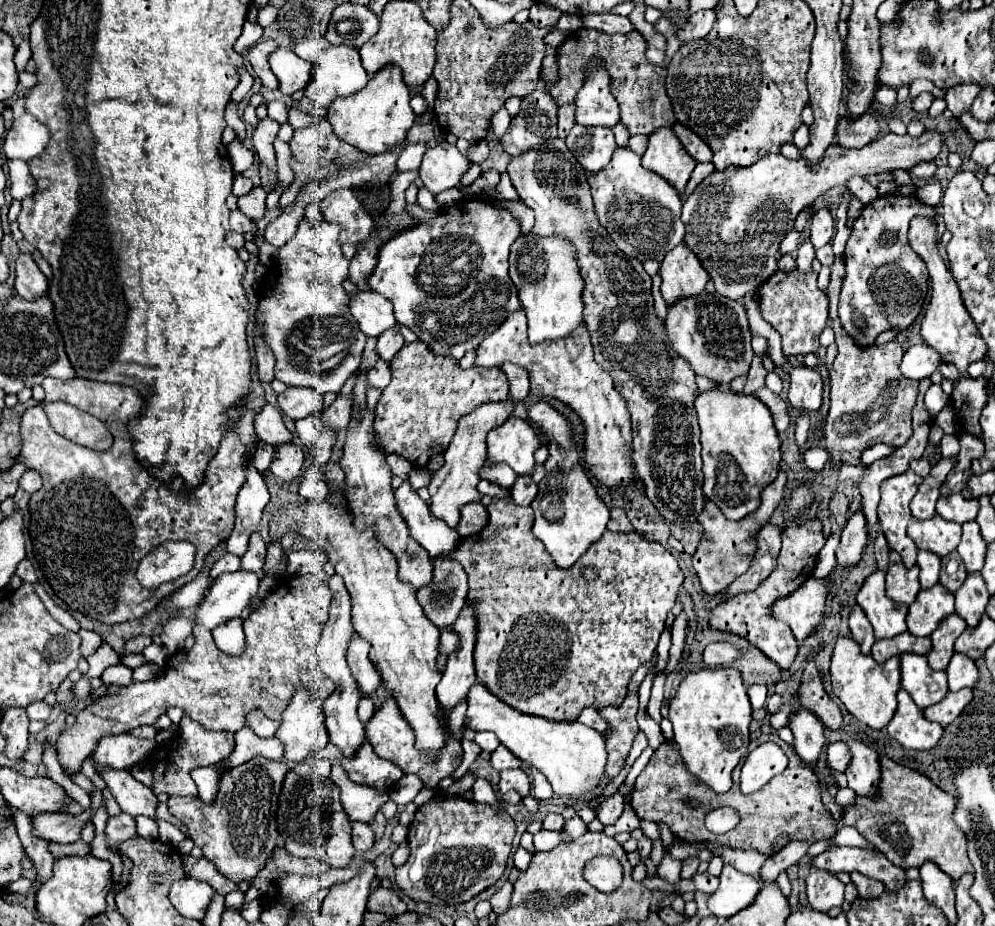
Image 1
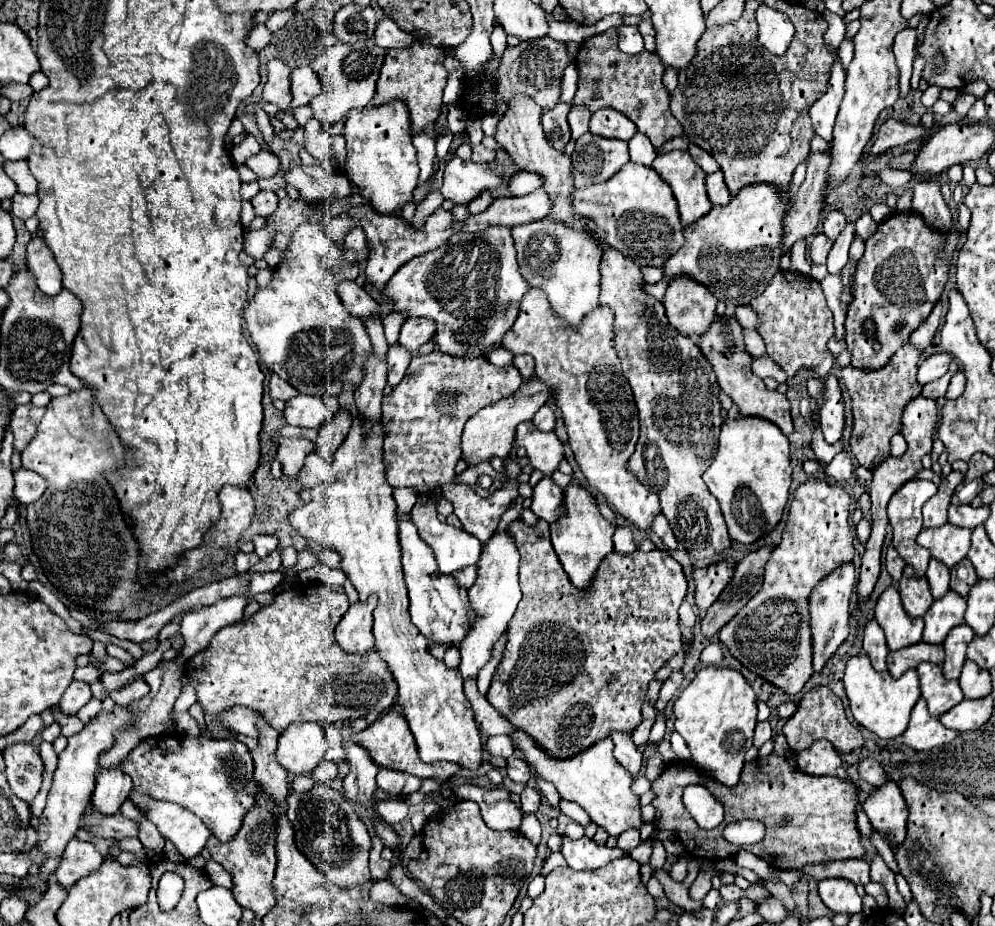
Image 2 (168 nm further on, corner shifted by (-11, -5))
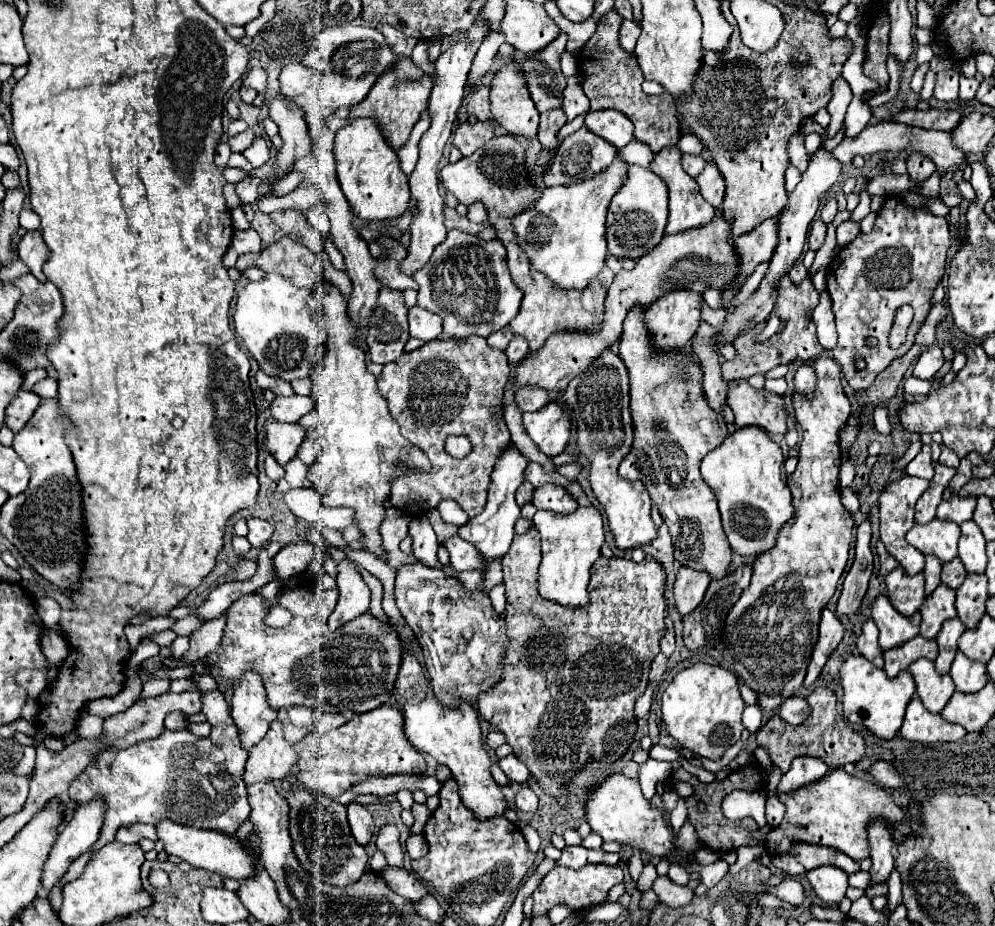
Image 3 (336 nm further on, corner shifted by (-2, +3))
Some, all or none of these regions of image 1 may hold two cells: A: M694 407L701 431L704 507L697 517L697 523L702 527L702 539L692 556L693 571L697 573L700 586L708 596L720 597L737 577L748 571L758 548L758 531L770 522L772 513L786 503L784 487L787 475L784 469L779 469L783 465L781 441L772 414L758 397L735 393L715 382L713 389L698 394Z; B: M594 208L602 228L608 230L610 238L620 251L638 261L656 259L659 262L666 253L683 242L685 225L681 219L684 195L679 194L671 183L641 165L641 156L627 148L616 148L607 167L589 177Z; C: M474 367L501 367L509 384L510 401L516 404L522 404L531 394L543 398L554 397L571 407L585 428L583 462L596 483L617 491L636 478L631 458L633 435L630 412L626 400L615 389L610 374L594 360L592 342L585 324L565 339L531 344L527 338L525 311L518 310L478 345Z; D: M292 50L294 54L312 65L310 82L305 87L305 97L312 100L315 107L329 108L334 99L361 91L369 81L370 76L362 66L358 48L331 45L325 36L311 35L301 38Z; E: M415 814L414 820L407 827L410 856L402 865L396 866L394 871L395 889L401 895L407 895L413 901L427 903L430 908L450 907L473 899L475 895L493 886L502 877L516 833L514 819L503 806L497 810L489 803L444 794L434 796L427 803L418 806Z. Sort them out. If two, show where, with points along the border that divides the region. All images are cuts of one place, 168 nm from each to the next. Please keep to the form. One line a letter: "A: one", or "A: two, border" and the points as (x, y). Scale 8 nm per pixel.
A: two, border (779, 469), (776, 476), (760, 492), (758, 506), (737, 520), (728, 518), (704, 496)
B: one
C: two, border (501, 366), (505, 361), (514, 362), (522, 366), (528, 373), (529, 393)
D: one
E: one

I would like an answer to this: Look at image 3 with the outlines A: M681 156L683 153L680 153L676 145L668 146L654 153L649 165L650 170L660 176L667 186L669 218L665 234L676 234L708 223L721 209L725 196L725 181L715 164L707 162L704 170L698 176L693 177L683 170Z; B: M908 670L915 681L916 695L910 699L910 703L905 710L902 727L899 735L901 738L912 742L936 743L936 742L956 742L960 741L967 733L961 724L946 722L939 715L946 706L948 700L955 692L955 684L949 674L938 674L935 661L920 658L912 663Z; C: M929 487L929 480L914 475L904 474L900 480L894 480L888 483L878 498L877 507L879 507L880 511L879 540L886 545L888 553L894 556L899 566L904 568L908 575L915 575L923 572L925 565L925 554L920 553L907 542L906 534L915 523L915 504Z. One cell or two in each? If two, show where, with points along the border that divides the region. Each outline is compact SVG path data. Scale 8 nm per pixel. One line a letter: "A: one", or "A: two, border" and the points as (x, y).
A: two, border (695, 177), (700, 194), (717, 210)
B: two, border (916, 695), (931, 713), (938, 715)
C: one

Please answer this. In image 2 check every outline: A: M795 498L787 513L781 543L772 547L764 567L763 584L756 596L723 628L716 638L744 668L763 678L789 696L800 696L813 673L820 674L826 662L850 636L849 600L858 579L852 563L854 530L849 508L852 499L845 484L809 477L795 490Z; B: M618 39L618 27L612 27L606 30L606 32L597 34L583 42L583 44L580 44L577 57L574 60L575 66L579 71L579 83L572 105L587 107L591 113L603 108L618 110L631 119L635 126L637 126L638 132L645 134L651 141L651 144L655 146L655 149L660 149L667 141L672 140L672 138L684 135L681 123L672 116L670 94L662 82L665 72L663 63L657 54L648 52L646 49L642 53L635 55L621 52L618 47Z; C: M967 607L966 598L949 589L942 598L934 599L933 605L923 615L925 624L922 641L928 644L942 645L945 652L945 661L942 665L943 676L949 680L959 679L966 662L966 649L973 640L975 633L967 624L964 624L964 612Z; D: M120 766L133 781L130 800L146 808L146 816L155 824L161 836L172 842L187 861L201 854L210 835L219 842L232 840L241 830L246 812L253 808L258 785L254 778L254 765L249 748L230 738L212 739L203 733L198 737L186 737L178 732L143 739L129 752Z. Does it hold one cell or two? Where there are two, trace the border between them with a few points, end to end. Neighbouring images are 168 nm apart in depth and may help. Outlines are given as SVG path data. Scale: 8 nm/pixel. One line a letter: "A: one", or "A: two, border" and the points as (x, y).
A: two, border (851, 563), (839, 565), (810, 592), (808, 611), (814, 672)
B: one
C: two, border (963, 623), (955, 626), (944, 637), (942, 644)
D: two, border (132, 791), (140, 792), (152, 799), (177, 803), (192, 812), (209, 830), (210, 834)

